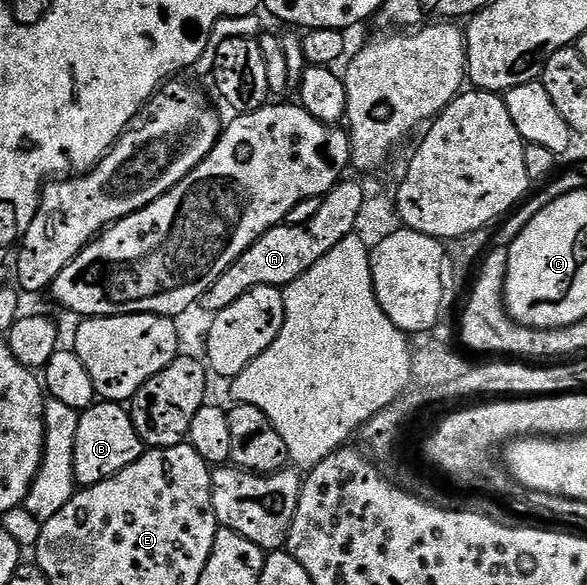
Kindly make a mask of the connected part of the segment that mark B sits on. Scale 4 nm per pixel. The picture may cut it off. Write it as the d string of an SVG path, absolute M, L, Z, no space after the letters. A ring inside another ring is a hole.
M96 400L95 404L82 410L77 423L75 440L75 483L79 487L90 487L125 471L137 459L141 459L145 446L137 427L133 427L131 410L118 401Z

